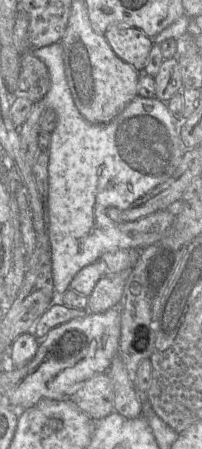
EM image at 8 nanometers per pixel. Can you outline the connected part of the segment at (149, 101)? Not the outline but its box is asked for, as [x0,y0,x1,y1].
[32,43,185,294]

